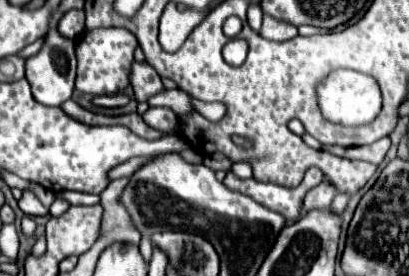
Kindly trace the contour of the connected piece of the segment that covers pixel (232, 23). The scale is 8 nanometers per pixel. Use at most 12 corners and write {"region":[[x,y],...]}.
{"region":[[230,17],[223,25],[223,32],[235,38],[242,29],[242,21]]}

